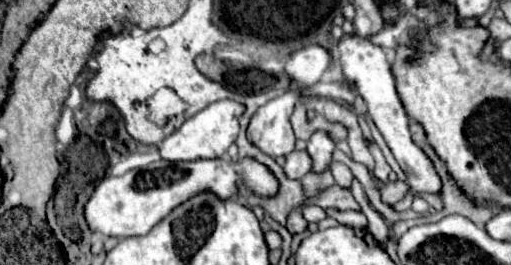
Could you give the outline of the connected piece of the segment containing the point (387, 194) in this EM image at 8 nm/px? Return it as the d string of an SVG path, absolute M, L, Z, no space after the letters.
M396 180L395 183L387 183L383 189L381 189L381 201L383 203L397 203L397 201L401 201L405 195L407 195L407 191L409 191L409 187L407 187L407 183L401 180Z

